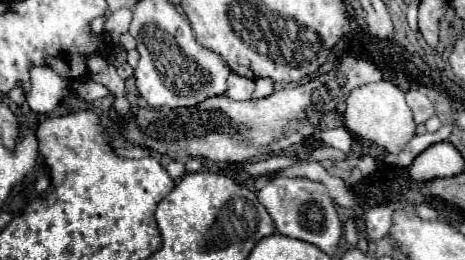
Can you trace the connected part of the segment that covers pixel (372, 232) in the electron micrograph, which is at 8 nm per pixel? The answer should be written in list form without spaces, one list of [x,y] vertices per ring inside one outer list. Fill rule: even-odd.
[[[389,206],[369,208],[367,214],[365,214],[365,222],[367,222],[369,238],[377,242],[385,234],[389,234],[389,230],[393,226],[393,208],[389,208]]]

